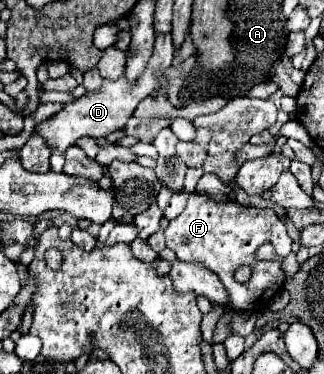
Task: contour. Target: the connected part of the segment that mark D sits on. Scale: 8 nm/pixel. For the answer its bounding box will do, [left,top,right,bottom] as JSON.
[33,32,173,152]

